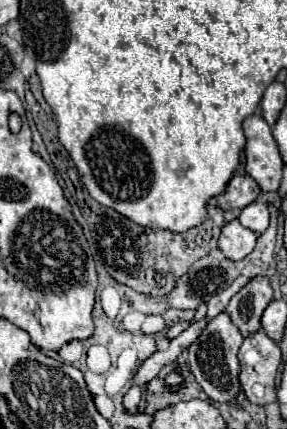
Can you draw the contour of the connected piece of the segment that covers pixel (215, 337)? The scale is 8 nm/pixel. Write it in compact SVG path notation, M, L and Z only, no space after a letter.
M221 312L219 316L211 318L207 326L201 330L197 340L189 346L189 366L205 390L205 394L215 402L233 402L233 398L241 392L239 382L239 360L237 350L243 342L243 336L239 328L231 322L227 312Z

